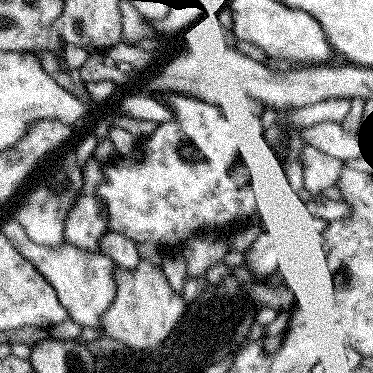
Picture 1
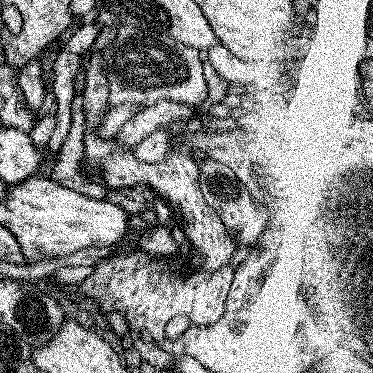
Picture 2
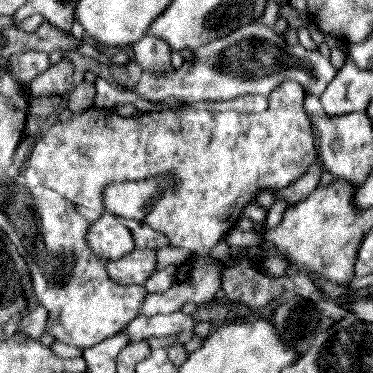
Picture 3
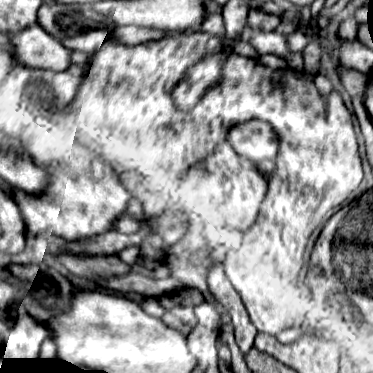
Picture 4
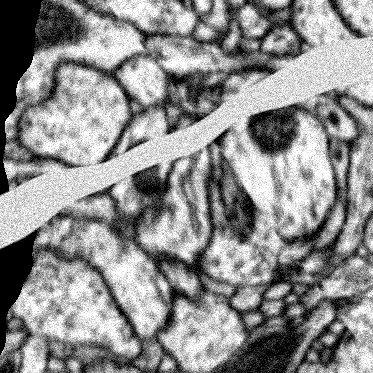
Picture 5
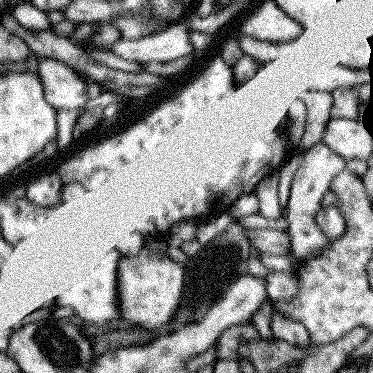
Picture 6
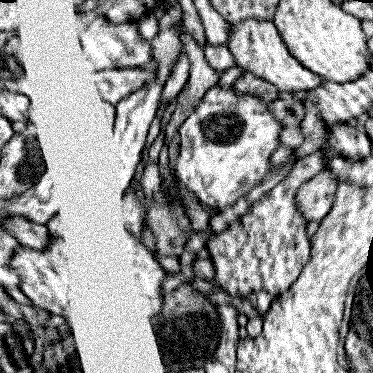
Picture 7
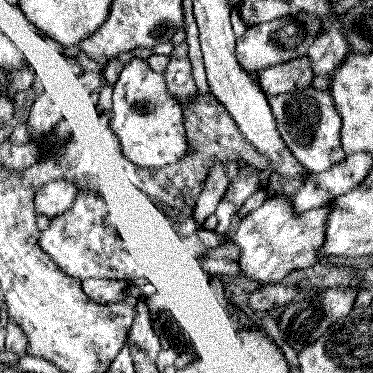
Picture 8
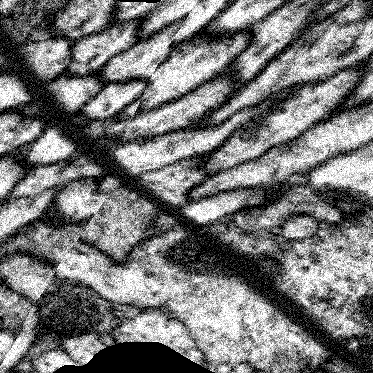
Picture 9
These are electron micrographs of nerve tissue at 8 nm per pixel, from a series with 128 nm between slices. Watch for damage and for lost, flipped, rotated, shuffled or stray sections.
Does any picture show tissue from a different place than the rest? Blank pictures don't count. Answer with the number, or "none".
9

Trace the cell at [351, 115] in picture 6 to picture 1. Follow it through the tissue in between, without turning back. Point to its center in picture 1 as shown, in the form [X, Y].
[350, 125]

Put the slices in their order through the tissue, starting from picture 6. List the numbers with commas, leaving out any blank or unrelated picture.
6, 1, 5, 7, 8, 4, 3, 2

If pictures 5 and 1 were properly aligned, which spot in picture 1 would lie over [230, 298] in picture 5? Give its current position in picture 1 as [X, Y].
[152, 252]

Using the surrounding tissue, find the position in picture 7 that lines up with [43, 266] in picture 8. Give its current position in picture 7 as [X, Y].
[293, 284]

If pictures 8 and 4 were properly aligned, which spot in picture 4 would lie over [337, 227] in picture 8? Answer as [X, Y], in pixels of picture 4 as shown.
[27, 222]

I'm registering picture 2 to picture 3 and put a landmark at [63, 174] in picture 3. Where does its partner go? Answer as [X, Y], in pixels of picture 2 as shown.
[364, 166]

